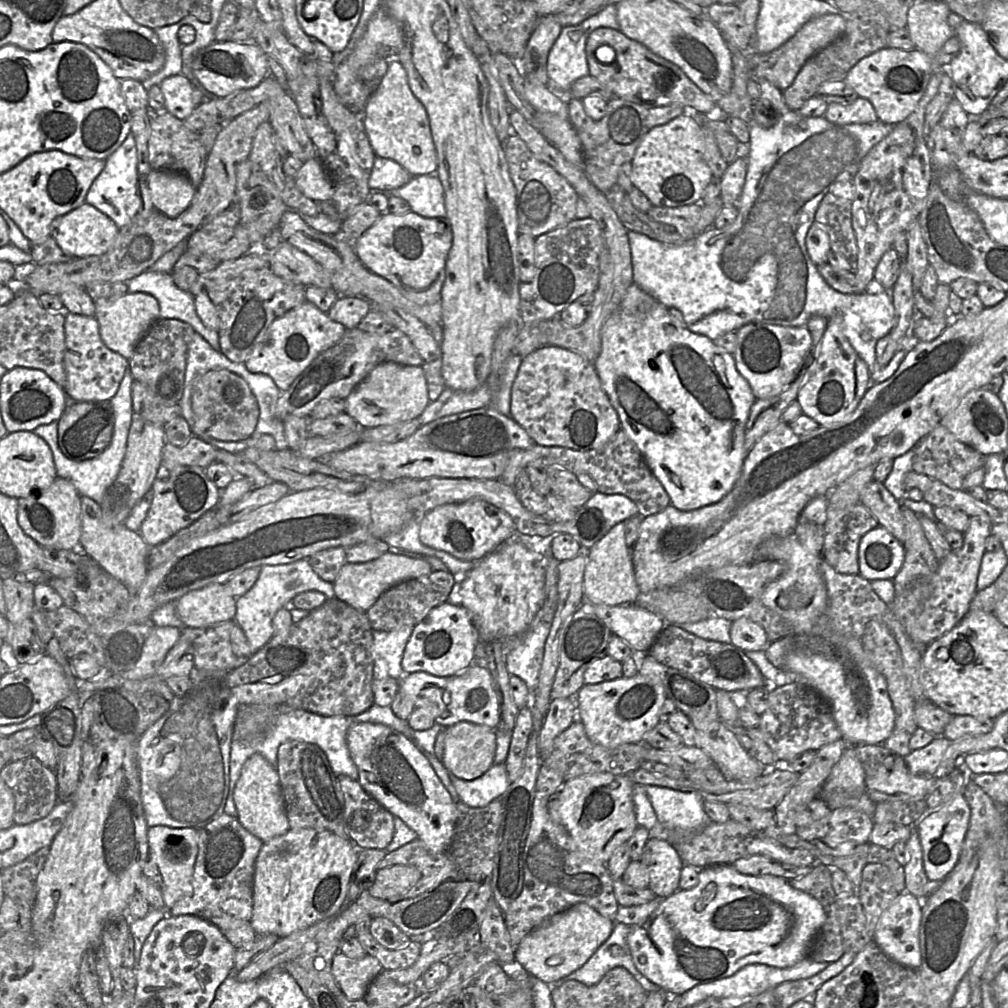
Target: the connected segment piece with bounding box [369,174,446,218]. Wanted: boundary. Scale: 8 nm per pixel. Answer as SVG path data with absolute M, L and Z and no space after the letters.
M436 174L412 176L404 186L393 190L370 189L372 193L406 200L410 211L424 218L446 217L444 190Z

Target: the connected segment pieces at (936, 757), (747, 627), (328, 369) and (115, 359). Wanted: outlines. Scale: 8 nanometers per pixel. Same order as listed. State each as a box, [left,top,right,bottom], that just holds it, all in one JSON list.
[[904,735,952,776],[731,618,769,651],[275,326,425,421],[64,312,129,401]]

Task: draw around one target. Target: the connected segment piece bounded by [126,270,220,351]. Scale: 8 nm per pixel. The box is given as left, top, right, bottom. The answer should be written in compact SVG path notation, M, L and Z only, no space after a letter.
M145 271L126 282L128 292L143 292L152 295L159 304L160 319L178 319L188 323L216 351L220 351L219 335L207 328L195 310L195 297L179 289L169 273Z

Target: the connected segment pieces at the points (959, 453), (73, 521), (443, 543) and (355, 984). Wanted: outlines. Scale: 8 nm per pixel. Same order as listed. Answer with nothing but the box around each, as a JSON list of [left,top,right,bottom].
[[913,423,986,490],[18,477,81,550],[419,499,516,561],[331,953,382,1000]]

